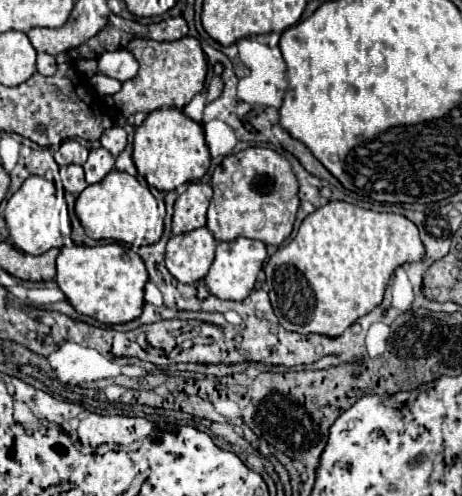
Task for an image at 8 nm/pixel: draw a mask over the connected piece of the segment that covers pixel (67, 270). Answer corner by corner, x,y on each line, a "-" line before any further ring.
106,243
98,247
62,247
56,259
56,283
68,303
82,315
94,317
100,323
128,323
140,317
144,307
144,285
148,273
144,261
130,247

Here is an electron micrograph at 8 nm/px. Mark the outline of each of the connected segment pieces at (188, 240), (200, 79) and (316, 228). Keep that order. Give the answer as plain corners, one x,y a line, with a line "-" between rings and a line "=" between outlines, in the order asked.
206,227
176,235
166,245
166,269
180,283
196,283
206,277
214,261
216,239
=
184,37
178,41
152,41
152,39
132,39
126,49
140,63
138,75
126,83
114,95
114,103
124,117
130,117
138,111
150,113
160,107
182,109
196,93
204,89
206,79
206,61
200,41
194,37
=
330,201
328,205
310,213
298,227
296,237
290,243
278,247
278,251
268,259
264,267
274,315
286,331
338,337
346,327
380,305
388,279
396,267
422,261
422,257
424,245
418,237
418,229
404,215
374,213
346,201

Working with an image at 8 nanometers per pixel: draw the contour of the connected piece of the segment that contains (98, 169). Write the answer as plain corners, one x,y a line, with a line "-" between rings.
98,147
90,151
90,157
82,167
88,183
100,183
114,169
114,157
104,147

